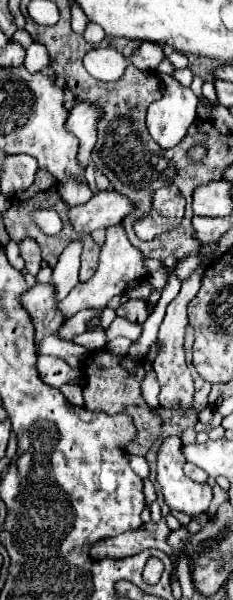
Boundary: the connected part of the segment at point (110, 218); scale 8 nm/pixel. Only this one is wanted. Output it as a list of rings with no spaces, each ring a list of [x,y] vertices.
[[[105,190],[93,196],[89,202],[69,208],[69,222],[75,232],[91,234],[93,230],[119,224],[133,208],[135,206],[127,196],[115,190]]]

